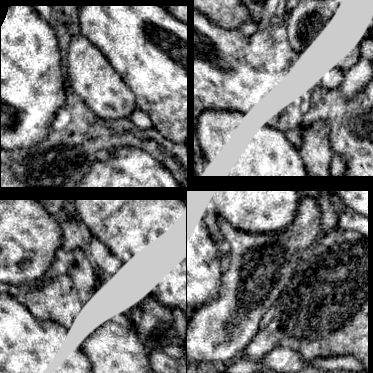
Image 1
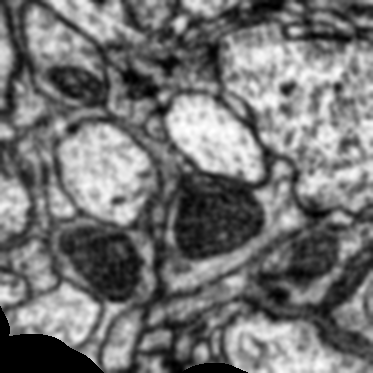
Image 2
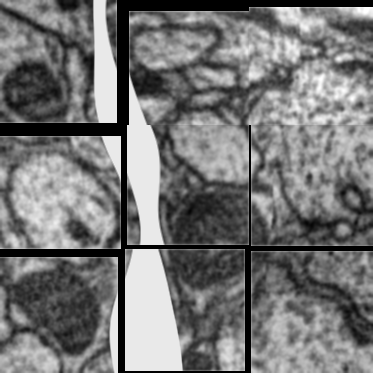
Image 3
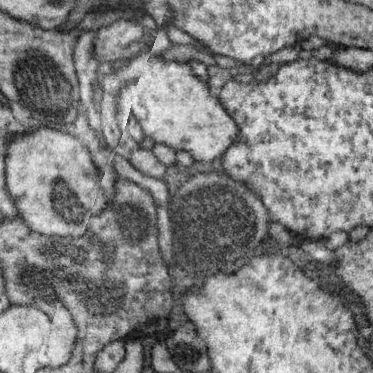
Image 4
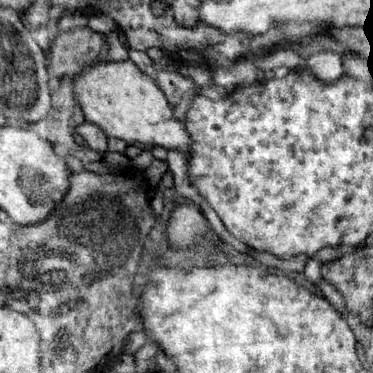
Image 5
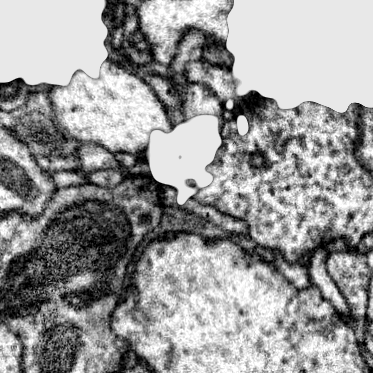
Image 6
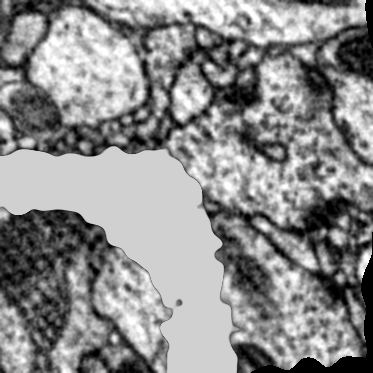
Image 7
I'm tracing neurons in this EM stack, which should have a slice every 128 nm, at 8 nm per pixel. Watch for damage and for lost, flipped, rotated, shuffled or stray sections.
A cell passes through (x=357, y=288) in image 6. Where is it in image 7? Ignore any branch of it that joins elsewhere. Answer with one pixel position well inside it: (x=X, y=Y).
(x=339, y=240)

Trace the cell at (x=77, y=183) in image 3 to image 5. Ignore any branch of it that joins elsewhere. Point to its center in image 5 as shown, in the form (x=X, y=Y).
(x=15, y=168)

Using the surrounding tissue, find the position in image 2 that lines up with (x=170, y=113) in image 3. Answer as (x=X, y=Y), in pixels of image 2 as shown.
(x=156, y=83)

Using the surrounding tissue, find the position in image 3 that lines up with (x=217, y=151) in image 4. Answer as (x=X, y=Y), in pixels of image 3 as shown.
(x=235, y=169)

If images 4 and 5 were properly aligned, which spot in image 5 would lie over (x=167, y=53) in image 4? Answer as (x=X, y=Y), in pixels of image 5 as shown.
(x=134, y=73)

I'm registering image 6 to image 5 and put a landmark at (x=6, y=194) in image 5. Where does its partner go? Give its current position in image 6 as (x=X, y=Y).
(x=12, y=202)

